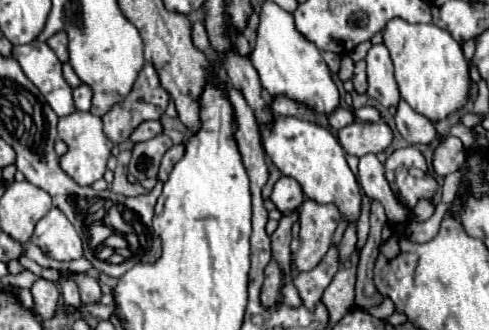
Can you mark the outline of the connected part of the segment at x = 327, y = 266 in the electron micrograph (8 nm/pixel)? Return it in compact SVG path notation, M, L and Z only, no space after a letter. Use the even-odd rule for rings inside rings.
M332 246L328 250L328 254L324 256L324 260L310 272L300 272L292 282L298 288L300 298L304 300L304 306L314 312L316 304L322 298L322 292L326 290L326 286L332 282L334 274L338 272L340 264L338 264L338 248Z

